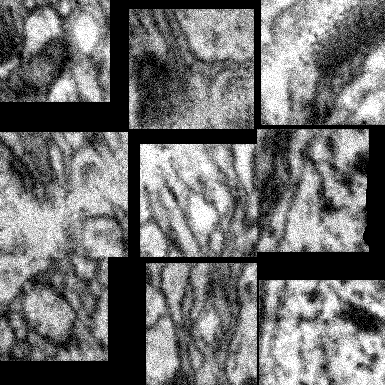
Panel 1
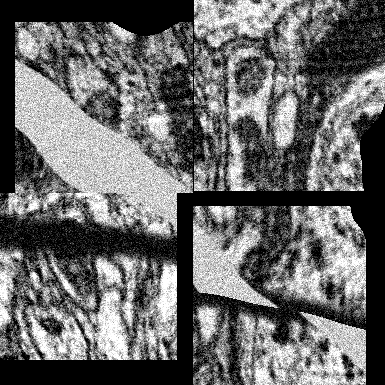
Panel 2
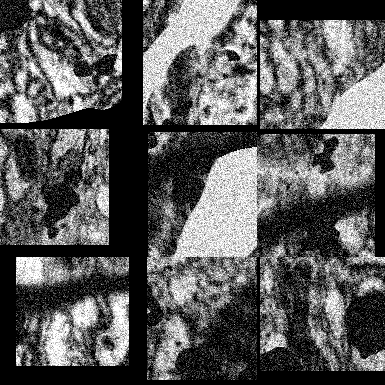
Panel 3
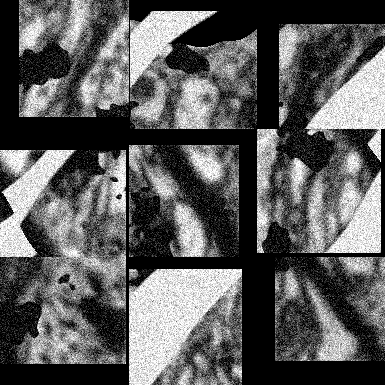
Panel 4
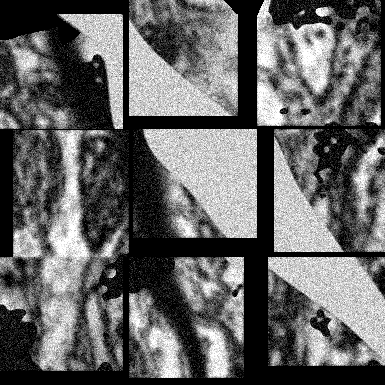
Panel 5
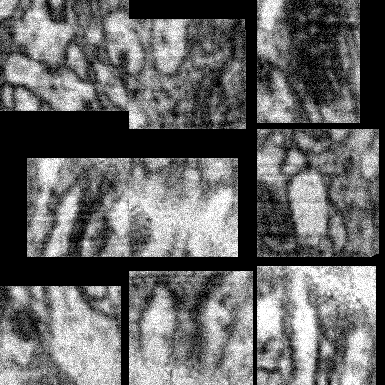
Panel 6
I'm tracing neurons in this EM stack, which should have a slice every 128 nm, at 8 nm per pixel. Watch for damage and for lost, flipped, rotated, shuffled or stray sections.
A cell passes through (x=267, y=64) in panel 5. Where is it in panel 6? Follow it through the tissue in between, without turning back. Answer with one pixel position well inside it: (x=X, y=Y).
(x=130, y=50)

